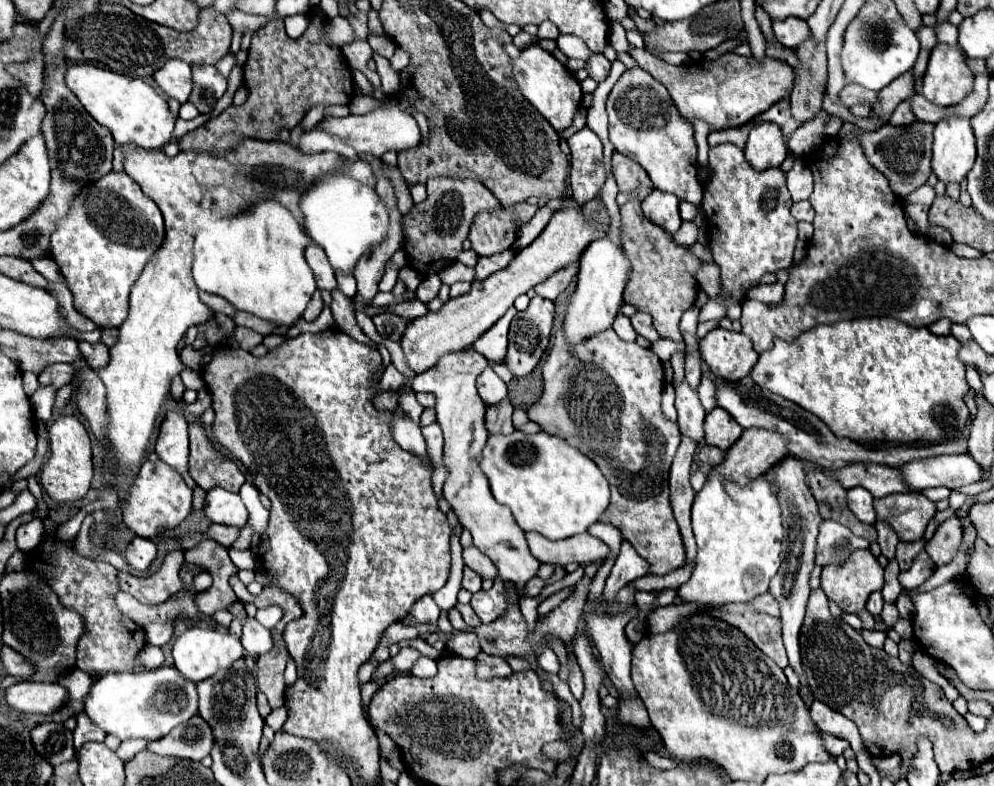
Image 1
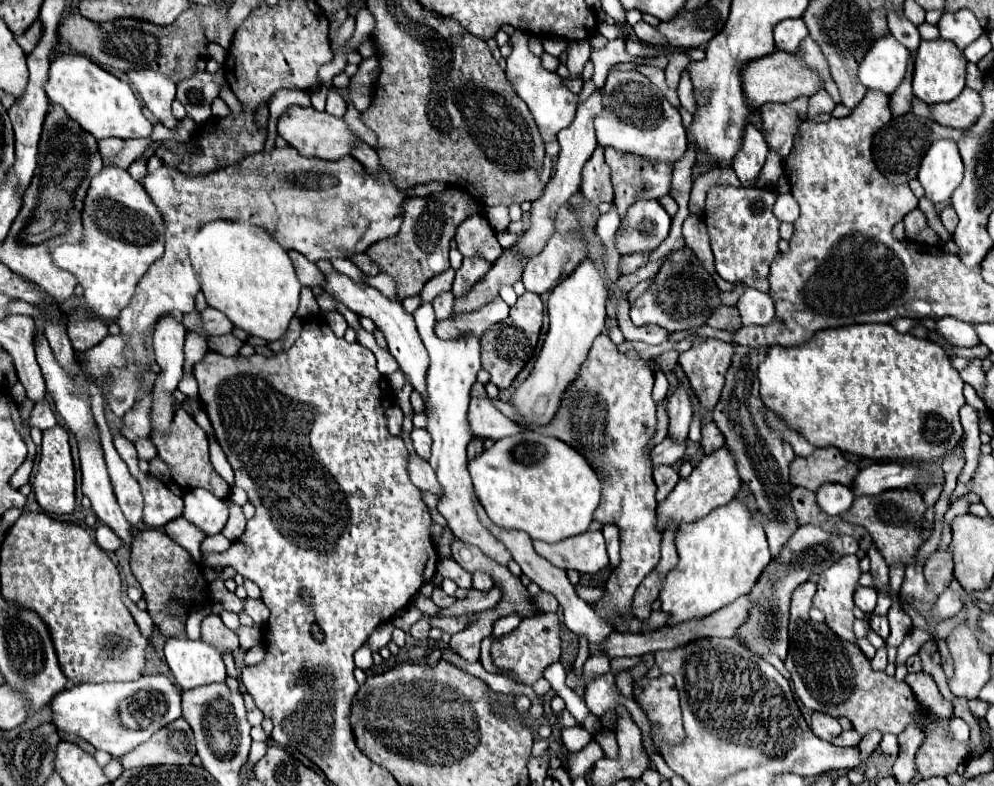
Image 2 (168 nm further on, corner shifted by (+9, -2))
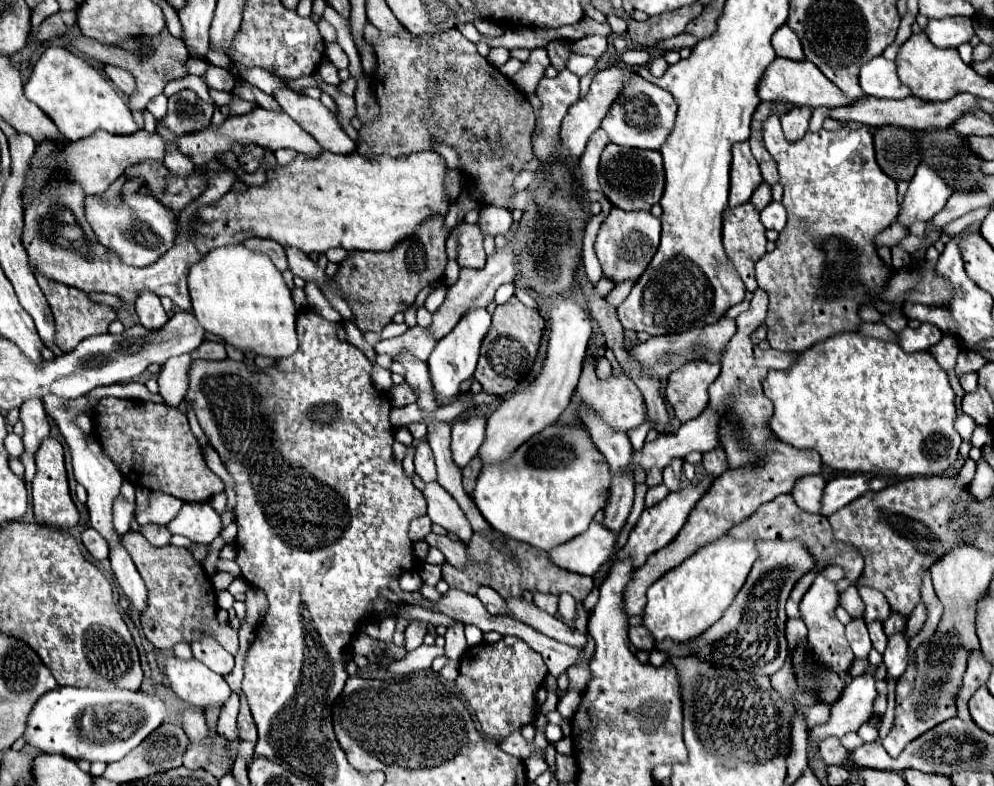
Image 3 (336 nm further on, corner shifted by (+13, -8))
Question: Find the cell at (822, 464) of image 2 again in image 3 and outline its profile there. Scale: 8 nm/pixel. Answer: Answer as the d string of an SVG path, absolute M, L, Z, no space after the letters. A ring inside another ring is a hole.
M776 441L776 451L768 459L764 459L752 467L744 467L740 471L724 471L720 477L714 479L708 493L692 509L692 515L688 517L680 535L670 545L666 545L664 549L650 555L648 561L634 571L634 577L624 591L624 603L626 603L628 615L642 615L644 607L646 607L648 587L654 581L658 581L664 573L668 573L670 569L680 565L696 549L700 549L702 545L716 541L720 535L728 533L736 523L750 517L762 503L768 503L782 493L792 493L792 485L796 485L796 481L800 477L820 475L820 473L822 473L822 459L816 449L796 449L782 441L780 443Z

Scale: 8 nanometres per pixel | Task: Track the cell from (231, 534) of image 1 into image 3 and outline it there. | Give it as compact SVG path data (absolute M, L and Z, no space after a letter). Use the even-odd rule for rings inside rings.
M144 525L144 527L140 527L140 533L156 547L164 547L172 539L172 533L168 531L166 525Z

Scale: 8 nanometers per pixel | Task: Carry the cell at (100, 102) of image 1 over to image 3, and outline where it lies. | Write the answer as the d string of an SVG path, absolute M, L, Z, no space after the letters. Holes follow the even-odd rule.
M48 47L42 53L34 65L32 77L24 85L24 95L54 121L54 125L68 141L90 137L98 129L110 135L132 135L138 131L138 125L132 119L132 111L118 95L114 85L98 69L68 49Z

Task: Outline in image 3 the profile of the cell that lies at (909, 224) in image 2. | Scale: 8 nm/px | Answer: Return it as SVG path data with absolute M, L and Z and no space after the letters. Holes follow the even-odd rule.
M892 223L890 227L886 227L878 237L876 237L876 245L888 245L894 247L896 243L900 243L904 237L908 235L906 227L900 227L900 223Z

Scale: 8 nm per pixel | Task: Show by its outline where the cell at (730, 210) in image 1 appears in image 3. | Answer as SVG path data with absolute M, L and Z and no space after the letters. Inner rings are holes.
M748 201L740 207L726 207L722 219L722 239L728 261L748 291L756 291L754 263L766 253L766 229L760 223L760 213ZM746 219L746 223L742 223Z

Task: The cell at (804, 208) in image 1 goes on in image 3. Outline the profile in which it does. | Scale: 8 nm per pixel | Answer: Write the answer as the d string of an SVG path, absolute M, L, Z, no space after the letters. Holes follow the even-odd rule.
M772 201L760 211L760 219L766 229L782 231L786 227L786 207L780 201Z

